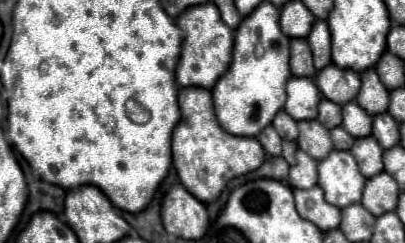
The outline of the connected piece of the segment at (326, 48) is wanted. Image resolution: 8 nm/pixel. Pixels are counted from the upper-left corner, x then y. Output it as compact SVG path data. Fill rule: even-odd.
M316 20L316 26L312 28L312 34L308 36L308 44L314 54L314 66L316 70L322 70L332 62L330 58L330 34L328 24L324 20Z

